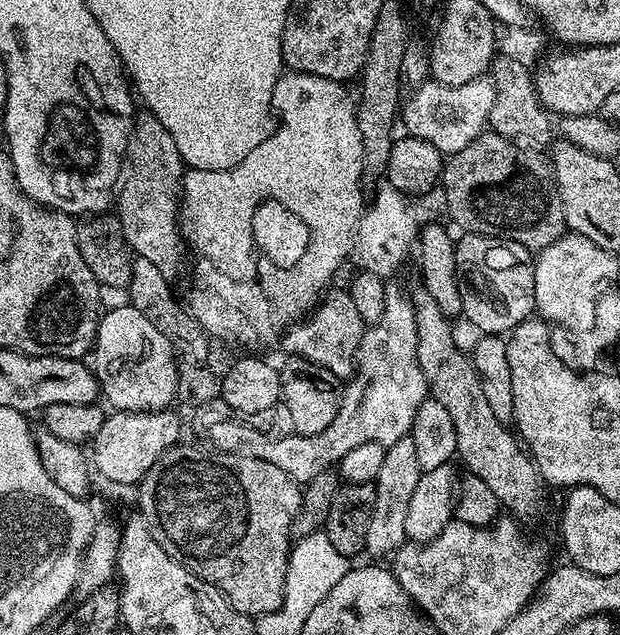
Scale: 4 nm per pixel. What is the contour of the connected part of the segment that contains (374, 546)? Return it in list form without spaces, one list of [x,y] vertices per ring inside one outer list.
[[[410,437],[401,438],[386,447],[384,461],[380,464],[380,472],[373,480],[374,507],[368,520],[365,553],[393,555],[399,546],[407,541],[404,528],[404,515],[408,512],[408,500],[412,500],[412,488],[422,475],[419,462],[416,461],[416,448]]]

